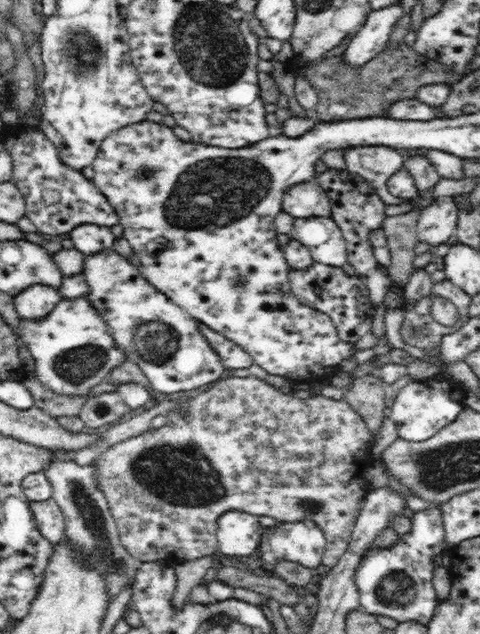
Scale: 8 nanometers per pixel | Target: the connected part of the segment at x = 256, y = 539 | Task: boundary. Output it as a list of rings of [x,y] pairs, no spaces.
[[[232,510],[217,521],[216,545],[224,557],[248,557],[259,547],[263,527],[258,516]]]

